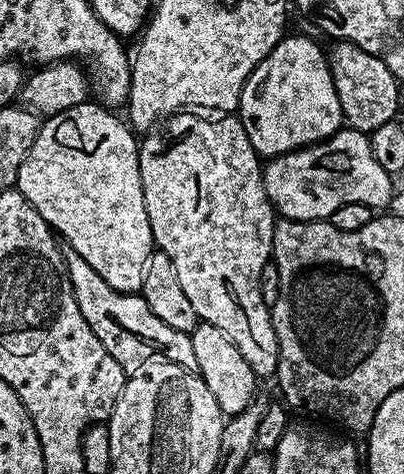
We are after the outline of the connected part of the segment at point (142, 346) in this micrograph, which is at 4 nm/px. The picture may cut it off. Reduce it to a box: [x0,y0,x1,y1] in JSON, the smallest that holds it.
[62,246,197,372]

